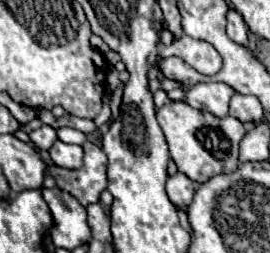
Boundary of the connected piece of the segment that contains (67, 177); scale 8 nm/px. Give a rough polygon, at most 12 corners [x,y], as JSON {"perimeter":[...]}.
{"perimeter":[[89,141],[83,169],[51,165],[59,189],[81,205],[107,187],[107,157]]}

